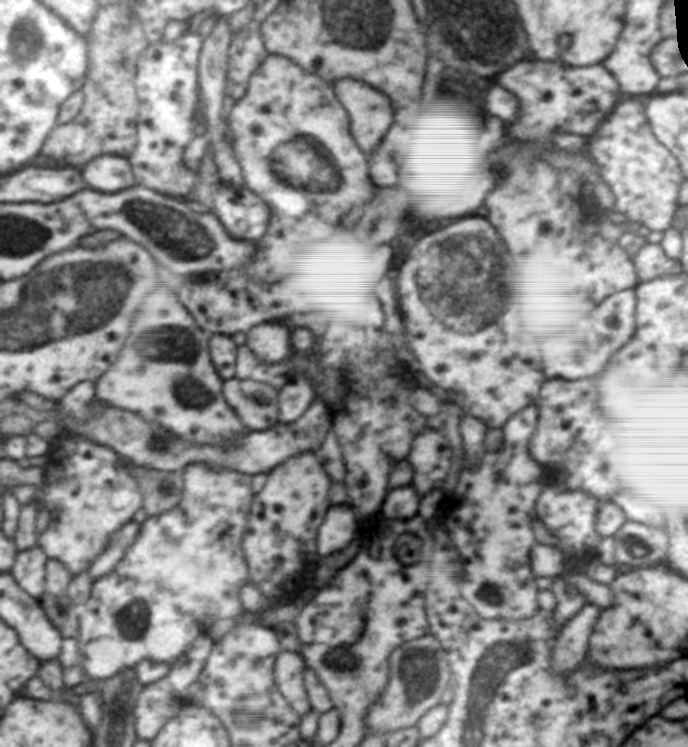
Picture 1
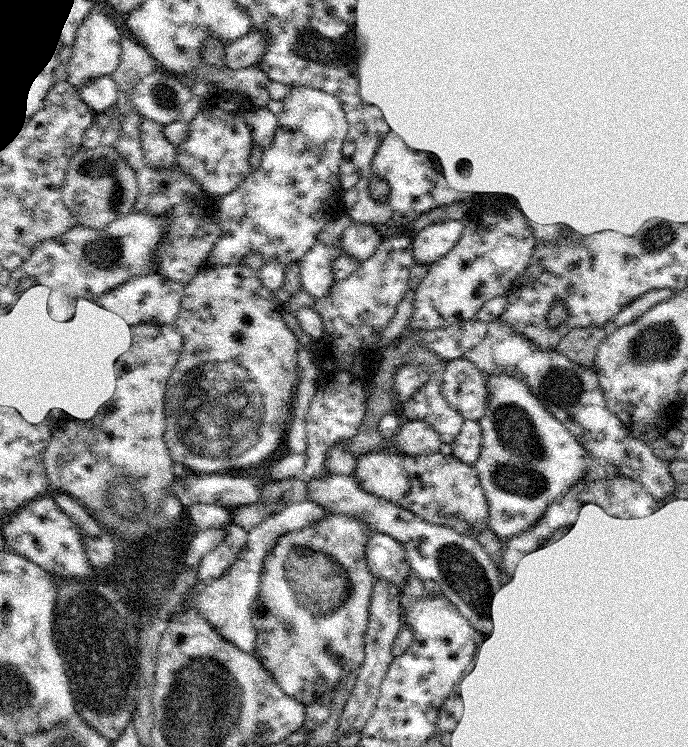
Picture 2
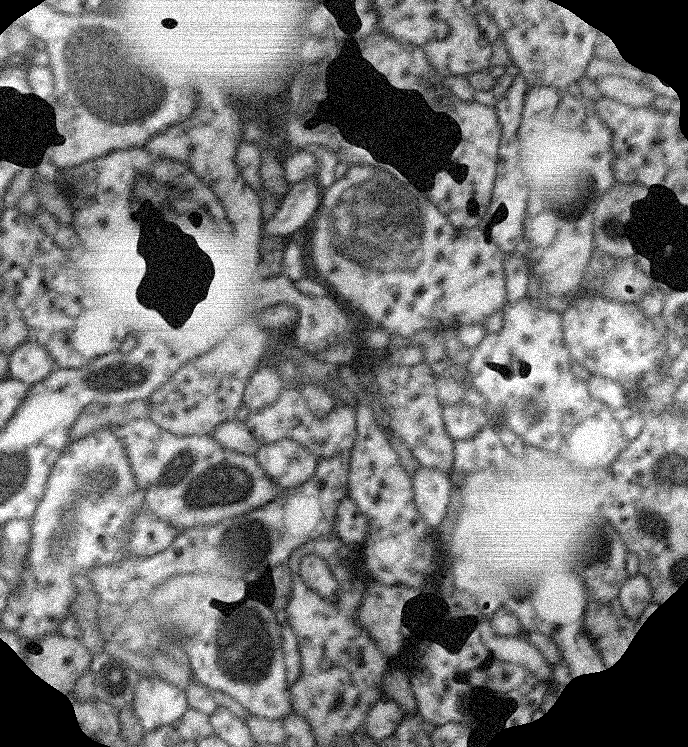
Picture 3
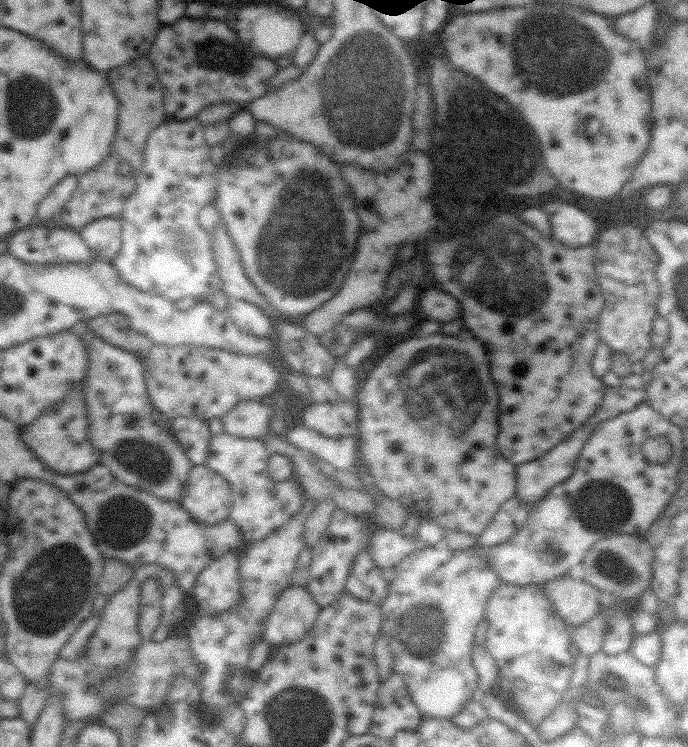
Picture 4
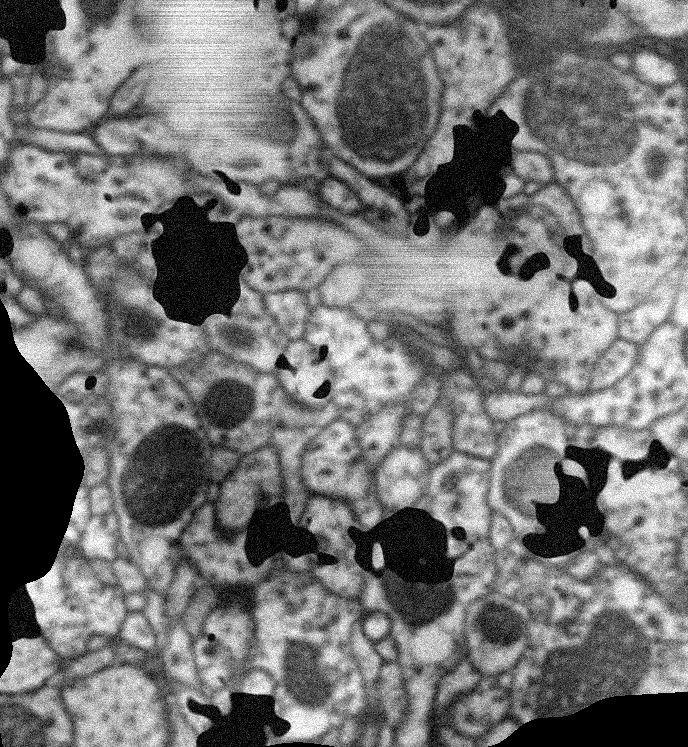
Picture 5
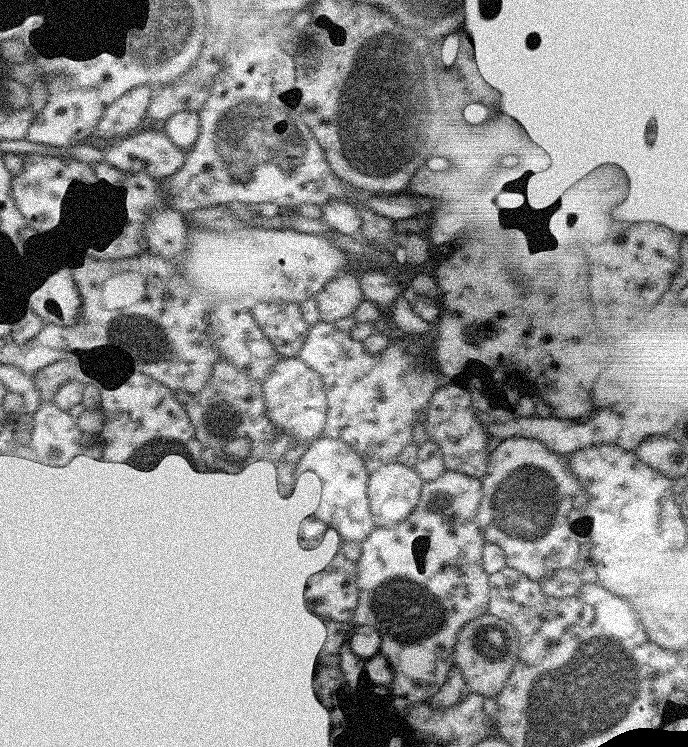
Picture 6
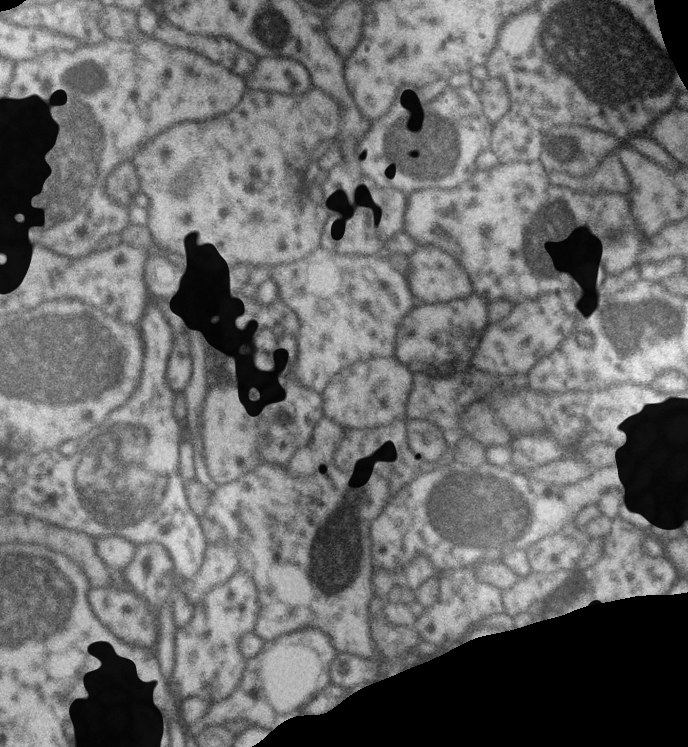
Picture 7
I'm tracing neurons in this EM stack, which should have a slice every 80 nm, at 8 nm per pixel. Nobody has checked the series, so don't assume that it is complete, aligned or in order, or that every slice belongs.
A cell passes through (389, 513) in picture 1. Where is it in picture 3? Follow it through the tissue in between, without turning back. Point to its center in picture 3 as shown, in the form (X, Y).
(462, 421)

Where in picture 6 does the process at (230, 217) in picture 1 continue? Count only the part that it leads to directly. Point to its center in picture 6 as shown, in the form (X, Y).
(339, 215)

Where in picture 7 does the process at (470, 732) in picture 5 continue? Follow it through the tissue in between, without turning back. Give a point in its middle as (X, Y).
(657, 197)

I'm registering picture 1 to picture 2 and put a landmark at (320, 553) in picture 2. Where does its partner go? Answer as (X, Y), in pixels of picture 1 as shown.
(311, 192)

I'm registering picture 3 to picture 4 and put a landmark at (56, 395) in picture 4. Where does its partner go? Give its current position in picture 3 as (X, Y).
(107, 503)

